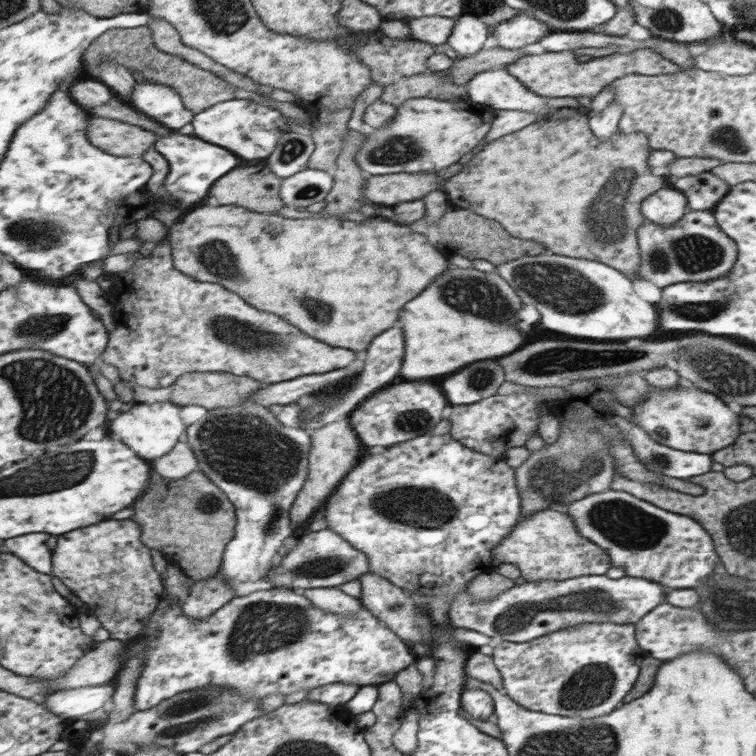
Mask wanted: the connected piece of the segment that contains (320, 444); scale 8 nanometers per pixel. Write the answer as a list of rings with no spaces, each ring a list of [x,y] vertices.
[[[343,420],[329,422],[313,430],[311,435],[313,435],[313,456],[309,456],[309,484],[305,484],[305,492],[297,496],[297,504],[293,504],[293,527],[301,526],[336,491],[343,476],[349,473],[359,458],[359,442],[349,424]]]

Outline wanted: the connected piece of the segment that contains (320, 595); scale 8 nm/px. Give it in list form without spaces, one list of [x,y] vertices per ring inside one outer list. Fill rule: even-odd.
[[[338,587],[307,588],[303,589],[303,595],[313,607],[323,609],[328,613],[355,615],[357,609],[361,609],[362,606],[357,598],[343,594]]]

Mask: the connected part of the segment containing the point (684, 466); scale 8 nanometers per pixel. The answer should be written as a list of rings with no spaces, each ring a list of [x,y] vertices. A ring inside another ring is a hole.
[[[614,415],[611,421],[625,435],[629,447],[633,448],[633,453],[645,465],[645,469],[673,478],[699,476],[711,470],[712,457],[709,454],[683,452],[681,449],[662,445],[654,441],[637,424],[634,425],[621,416]]]

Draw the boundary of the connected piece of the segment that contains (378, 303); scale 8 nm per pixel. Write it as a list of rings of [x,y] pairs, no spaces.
[[[217,205],[213,208],[209,206],[201,206],[191,210],[189,214],[185,214],[181,218],[181,222],[173,224],[169,228],[169,234],[166,239],[169,241],[169,252],[171,253],[171,263],[173,267],[183,275],[200,282],[217,283],[223,285],[226,289],[236,293],[246,302],[261,311],[275,313],[281,319],[285,319],[293,327],[299,331],[307,333],[309,336],[317,336],[317,340],[325,340],[325,344],[333,344],[335,348],[353,348],[353,350],[367,349],[367,344],[371,342],[371,338],[375,338],[377,334],[381,334],[383,330],[391,328],[393,322],[399,316],[399,310],[405,302],[409,302],[411,298],[415,298],[425,286],[429,286],[433,282],[433,278],[441,276],[441,272],[445,272],[448,268],[448,259],[437,251],[421,233],[413,233],[406,225],[393,223],[389,219],[368,213],[365,215],[365,222],[351,222],[351,220],[311,220],[311,218],[291,219],[285,218],[273,213],[247,212],[245,208],[237,208],[233,205]]]

